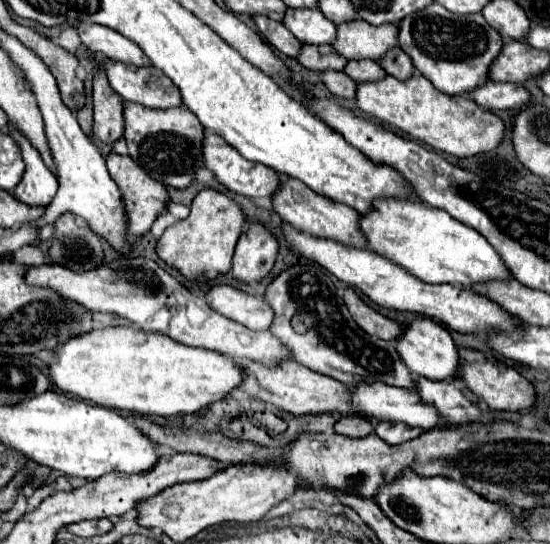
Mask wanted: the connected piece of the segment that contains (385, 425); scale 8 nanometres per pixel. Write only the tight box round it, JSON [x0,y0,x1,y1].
[375,421,423,445]

